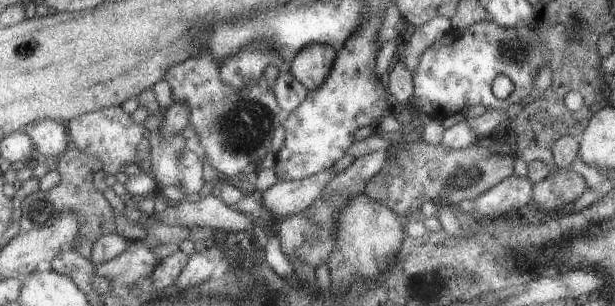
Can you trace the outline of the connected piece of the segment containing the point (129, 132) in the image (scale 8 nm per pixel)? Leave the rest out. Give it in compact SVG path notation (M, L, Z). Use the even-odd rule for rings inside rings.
M120 105L118 107L110 107L104 111L96 111L96 113L88 113L82 115L78 119L72 119L68 125L68 135L72 137L72 147L80 149L82 153L90 155L96 161L102 161L104 165L104 173L106 175L116 175L124 169L126 163L134 163L136 157L136 147L144 137L150 137L148 129L144 123L136 123L132 119L132 115L128 111L124 111Z

